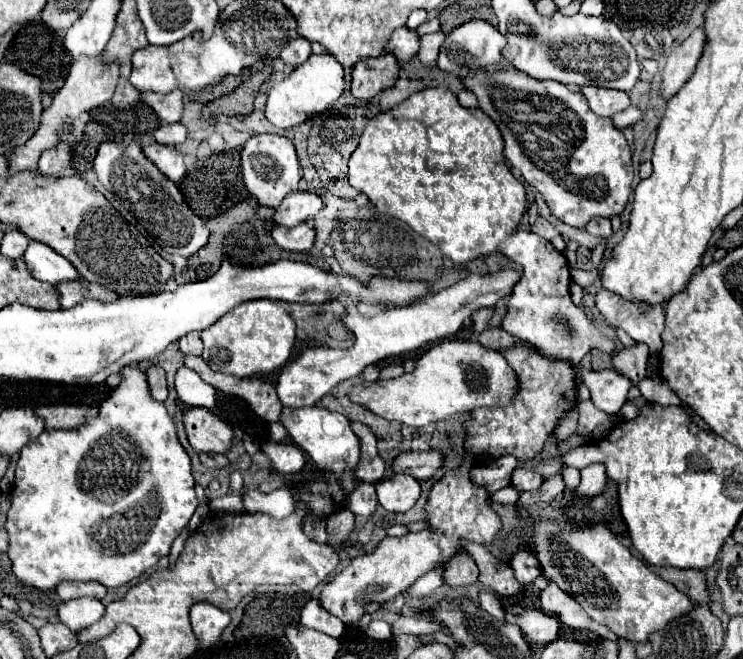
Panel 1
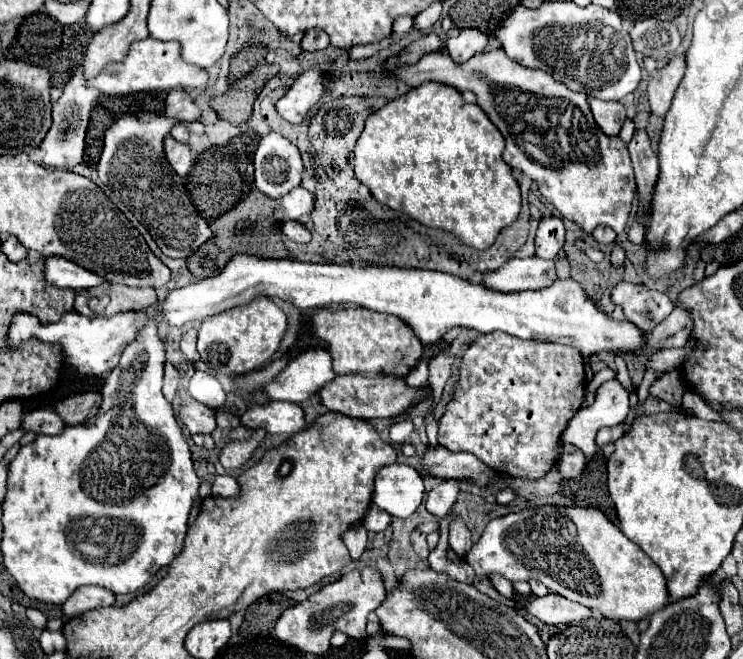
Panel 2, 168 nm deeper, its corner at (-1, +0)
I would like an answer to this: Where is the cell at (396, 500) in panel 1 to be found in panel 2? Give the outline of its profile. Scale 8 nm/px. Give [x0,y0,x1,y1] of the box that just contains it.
[373,464,423,518]

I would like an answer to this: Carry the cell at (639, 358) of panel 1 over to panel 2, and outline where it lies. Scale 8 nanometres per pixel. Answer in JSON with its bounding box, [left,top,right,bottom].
[649,304,693,350]

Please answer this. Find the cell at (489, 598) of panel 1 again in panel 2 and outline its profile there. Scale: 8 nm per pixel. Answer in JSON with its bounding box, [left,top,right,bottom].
[465,504,669,620]

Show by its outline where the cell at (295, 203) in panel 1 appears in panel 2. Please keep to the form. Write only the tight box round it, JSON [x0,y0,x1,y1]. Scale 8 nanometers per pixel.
[275,188,313,222]

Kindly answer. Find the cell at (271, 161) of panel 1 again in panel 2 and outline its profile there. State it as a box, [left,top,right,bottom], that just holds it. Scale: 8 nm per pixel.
[253,132,301,198]

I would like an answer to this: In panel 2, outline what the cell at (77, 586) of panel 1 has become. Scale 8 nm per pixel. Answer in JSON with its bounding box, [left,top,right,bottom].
[61,586,115,618]

